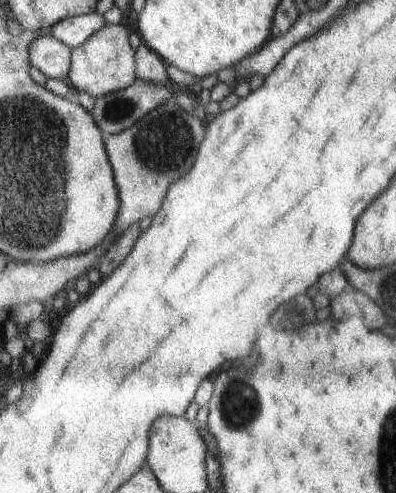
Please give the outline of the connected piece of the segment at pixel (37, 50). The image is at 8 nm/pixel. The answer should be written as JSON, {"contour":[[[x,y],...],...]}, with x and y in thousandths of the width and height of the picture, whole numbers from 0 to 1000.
{"contour":[[[136,69],[98,75],[78,95],[81,130],[121,160],[172,162],[187,126],[187,99]]]}

